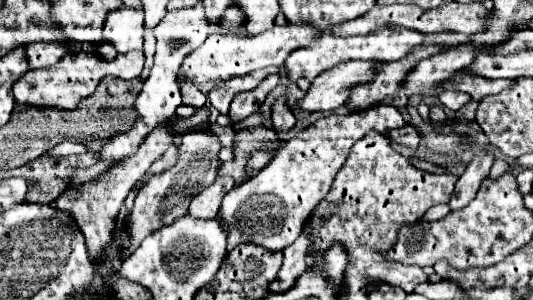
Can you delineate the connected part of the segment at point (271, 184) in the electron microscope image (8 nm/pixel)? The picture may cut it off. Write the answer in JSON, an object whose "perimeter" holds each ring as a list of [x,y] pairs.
{"perimeter":[[[376,106],[362,114],[330,114],[318,118],[312,126],[296,132],[286,144],[280,146],[274,160],[262,172],[236,186],[224,196],[220,206],[222,228],[226,228],[228,250],[238,244],[258,244],[272,252],[284,250],[298,238],[298,230],[304,228],[308,214],[318,206],[336,176],[350,156],[352,146],[370,130],[390,132],[402,128],[406,122],[394,106]]]}

